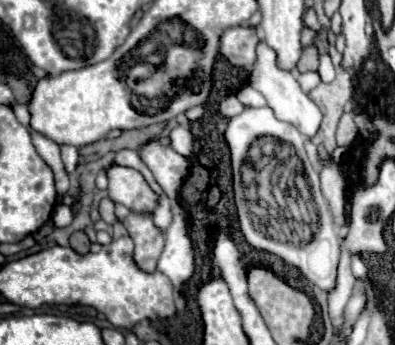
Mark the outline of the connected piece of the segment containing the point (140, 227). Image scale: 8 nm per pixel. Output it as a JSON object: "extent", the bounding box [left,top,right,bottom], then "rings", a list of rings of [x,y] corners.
{"extent":[122,214,164,272],"rings":[[[128,214],[122,222],[128,230],[128,234],[134,240],[134,260],[138,268],[144,268],[146,272],[156,270],[156,262],[164,248],[164,232],[154,226],[150,216],[142,214]]]}

